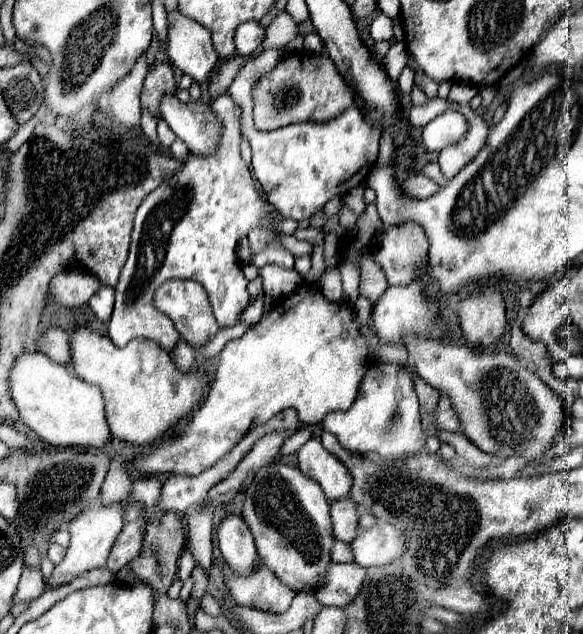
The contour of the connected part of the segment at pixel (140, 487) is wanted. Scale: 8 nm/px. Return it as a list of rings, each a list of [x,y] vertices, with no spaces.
[[[144,478],[144,480],[136,480],[134,482],[134,498],[138,502],[144,502],[148,508],[152,508],[154,504],[158,504],[158,496],[160,496],[160,488],[162,484],[154,478]]]

